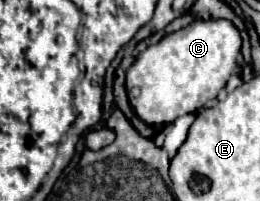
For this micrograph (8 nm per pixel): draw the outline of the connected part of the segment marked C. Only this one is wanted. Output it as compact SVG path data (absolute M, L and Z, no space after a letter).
M215 18L195 20L189 26L167 34L157 44L145 48L137 56L133 66L127 70L125 86L127 86L129 102L135 110L135 114L143 122L149 122L151 126L165 126L183 114L191 114L191 112L205 108L207 102L213 102L217 98L217 94L221 92L221 88L227 84L229 76L235 70L235 64L237 64L235 58L239 56L239 52L241 52L241 34L233 26L231 20L223 20L223 18L219 18L219 20L215 20Z

